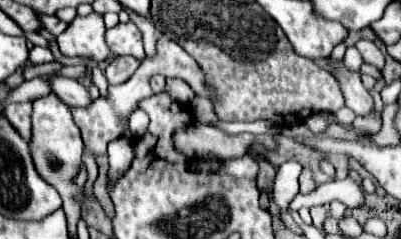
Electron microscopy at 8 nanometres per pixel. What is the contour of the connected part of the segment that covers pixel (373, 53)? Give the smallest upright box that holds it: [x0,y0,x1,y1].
[355,40,385,70]

